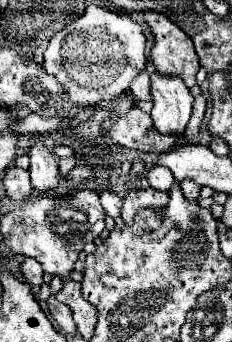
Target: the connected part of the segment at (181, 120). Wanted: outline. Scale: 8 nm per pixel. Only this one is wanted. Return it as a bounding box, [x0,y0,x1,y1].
[151,74,193,134]

